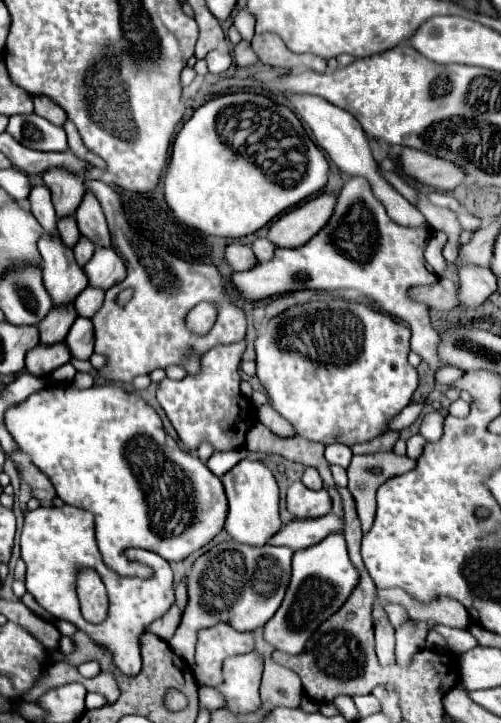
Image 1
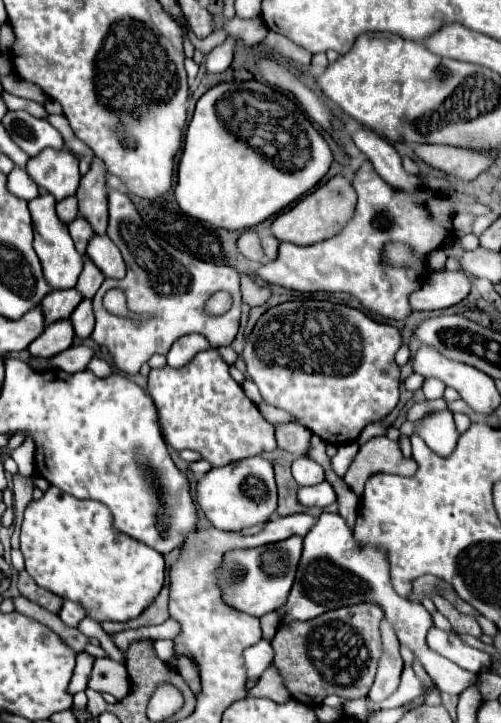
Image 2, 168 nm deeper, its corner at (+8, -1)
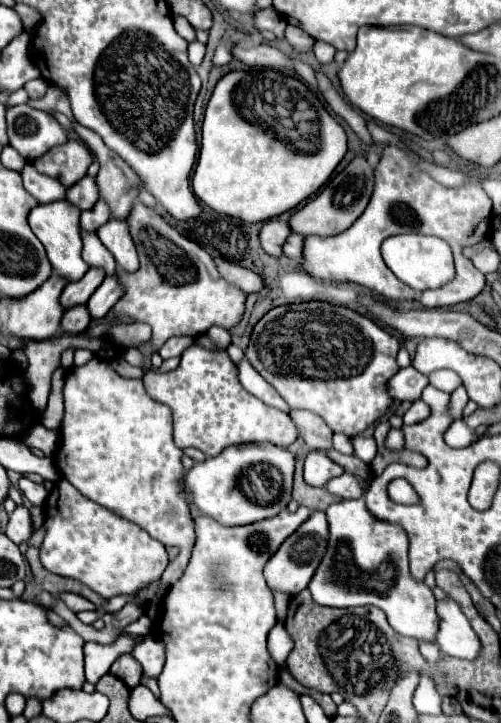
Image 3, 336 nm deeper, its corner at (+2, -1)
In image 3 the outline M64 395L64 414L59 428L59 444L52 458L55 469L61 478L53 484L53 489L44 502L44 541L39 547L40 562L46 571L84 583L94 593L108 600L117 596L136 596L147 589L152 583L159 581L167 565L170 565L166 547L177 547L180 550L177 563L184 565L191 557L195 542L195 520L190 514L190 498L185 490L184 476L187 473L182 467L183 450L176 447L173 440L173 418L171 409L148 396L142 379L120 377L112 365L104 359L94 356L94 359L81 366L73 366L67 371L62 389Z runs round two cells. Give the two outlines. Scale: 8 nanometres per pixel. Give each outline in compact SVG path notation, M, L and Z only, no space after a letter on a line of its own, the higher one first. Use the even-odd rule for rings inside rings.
M94 356L94 359L91 359L88 363L81 366L73 366L71 370L67 371L62 395L64 395L64 417L62 417L62 423L59 428L59 444L52 456L55 469L59 471L61 477L67 479L73 487L76 487L76 489L78 489L82 495L88 497L88 499L111 509L111 511L117 513L120 517L123 517L123 519L138 525L138 527L147 531L152 539L156 539L156 541L162 543L165 548L177 547L180 550L177 563L180 566L184 565L184 559L188 561L191 557L195 542L195 520L193 520L190 514L190 498L187 496L185 490L184 476L187 471L182 467L183 450L176 447L173 440L173 418L171 409L169 409L167 405L163 405L163 403L159 403L159 401L148 396L141 378L120 377L108 361L104 361L104 359L97 356Z
M64 477L53 484L44 502L44 541L39 547L40 562L46 571L84 583L94 593L108 600L117 596L136 596L152 583L159 581L167 565L170 565L165 546L131 521L123 519L107 507L82 495Z

